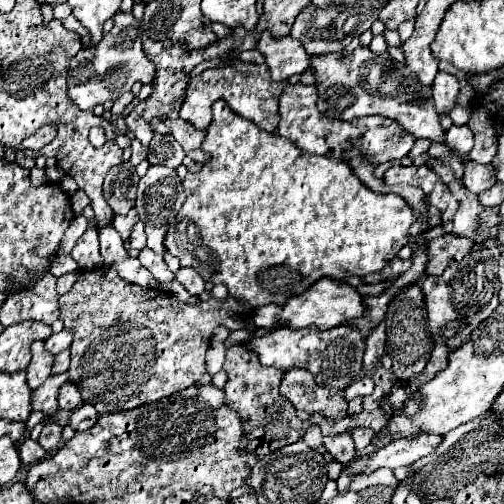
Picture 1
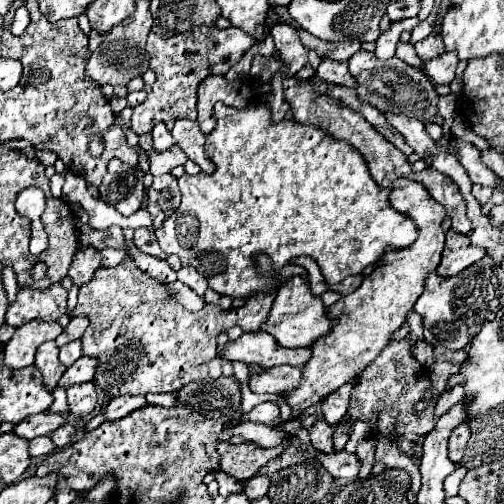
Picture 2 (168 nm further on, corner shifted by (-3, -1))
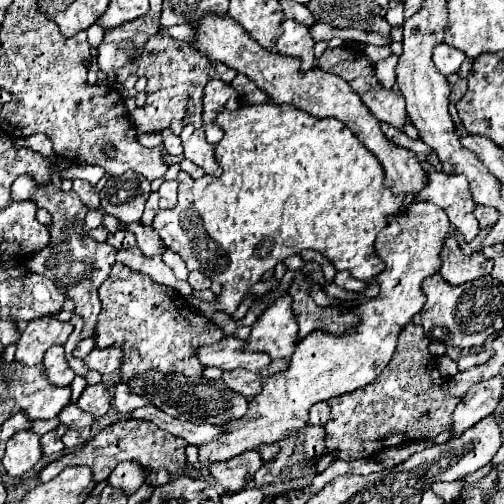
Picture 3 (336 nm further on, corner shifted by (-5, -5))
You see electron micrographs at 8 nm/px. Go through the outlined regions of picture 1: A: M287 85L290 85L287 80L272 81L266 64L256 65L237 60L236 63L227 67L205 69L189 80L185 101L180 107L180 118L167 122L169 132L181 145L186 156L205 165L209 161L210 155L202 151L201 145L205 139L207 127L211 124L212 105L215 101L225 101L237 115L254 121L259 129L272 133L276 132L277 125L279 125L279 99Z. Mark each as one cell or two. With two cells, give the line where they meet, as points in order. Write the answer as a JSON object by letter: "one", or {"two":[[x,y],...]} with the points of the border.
{"A":{"two":[[180,118],[190,122],[199,129],[205,130]]}}

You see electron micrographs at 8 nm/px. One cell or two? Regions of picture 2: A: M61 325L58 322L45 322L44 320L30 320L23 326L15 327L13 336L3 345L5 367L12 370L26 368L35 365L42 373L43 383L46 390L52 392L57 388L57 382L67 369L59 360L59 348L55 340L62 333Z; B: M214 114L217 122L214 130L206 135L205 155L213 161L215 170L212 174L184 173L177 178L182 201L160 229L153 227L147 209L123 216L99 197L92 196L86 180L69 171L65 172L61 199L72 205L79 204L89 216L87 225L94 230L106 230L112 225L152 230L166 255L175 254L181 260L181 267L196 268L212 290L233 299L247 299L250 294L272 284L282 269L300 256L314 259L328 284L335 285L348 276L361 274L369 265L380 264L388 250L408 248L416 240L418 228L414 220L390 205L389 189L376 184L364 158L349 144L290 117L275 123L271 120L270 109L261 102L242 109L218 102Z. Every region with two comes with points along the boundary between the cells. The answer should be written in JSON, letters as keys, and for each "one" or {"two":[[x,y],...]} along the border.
{"A":{"two":[[54,341],[44,341],[36,349],[34,364]]},"B":"one"}

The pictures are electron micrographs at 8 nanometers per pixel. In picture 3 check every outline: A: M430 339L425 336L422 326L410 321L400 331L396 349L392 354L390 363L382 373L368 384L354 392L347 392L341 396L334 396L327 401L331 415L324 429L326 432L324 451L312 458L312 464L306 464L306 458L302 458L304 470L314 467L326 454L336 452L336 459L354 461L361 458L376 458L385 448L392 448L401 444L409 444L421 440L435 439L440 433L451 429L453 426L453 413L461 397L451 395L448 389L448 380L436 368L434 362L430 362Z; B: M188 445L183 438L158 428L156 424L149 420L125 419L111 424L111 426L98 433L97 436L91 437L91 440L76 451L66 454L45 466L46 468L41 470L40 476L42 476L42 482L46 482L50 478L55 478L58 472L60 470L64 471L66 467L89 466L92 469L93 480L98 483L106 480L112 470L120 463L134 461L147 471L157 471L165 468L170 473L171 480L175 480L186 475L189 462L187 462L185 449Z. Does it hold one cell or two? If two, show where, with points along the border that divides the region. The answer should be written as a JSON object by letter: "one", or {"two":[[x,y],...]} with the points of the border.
{"A":"one","B":"one"}

